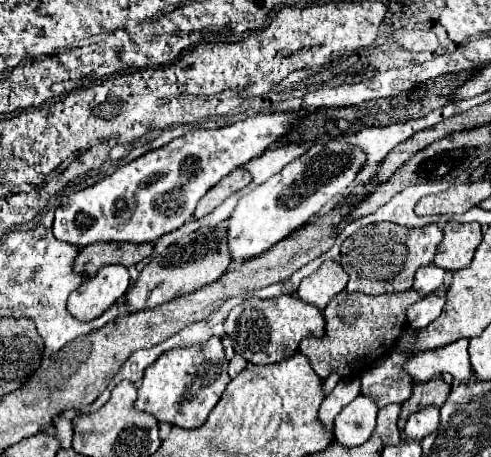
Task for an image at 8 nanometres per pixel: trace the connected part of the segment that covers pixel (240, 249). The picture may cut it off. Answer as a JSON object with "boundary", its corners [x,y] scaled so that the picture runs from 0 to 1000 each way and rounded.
{"boundary":[[[701,309],[640,317],[611,348],[587,357],[587,365],[578,365],[562,387],[497,427],[464,479],[464,540],[477,575],[546,549],[570,523],[582,523],[595,505],[652,470],[656,457],[672,453],[688,431],[705,427],[725,396],[729,374],[741,365],[741,352],[745,335]]]}

